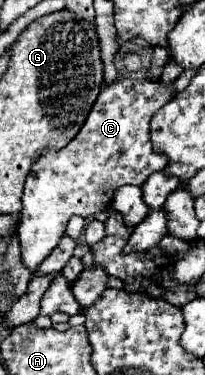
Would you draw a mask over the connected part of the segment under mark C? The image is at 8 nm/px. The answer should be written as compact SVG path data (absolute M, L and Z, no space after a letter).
M149 78L117 80L111 86L105 86L101 90L91 114L87 116L87 122L83 124L83 130L63 150L45 150L35 160L25 182L23 210L19 212L19 226L17 226L23 262L31 272L35 272L35 268L51 254L51 250L55 250L55 246L65 234L65 228L71 216L89 218L89 216L95 216L97 212L103 212L111 204L113 192L119 186L125 186L125 184L143 186L143 182L147 182L147 178L153 172L163 170L167 166L167 158L163 158L163 154L157 154L151 146L149 120L173 96L175 96L173 84L159 84L159 80L149 80Z

